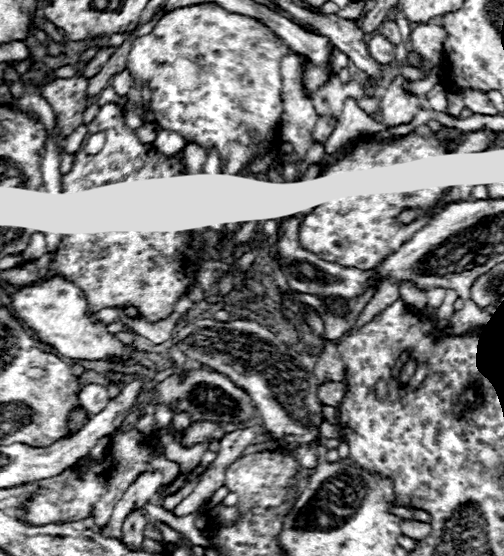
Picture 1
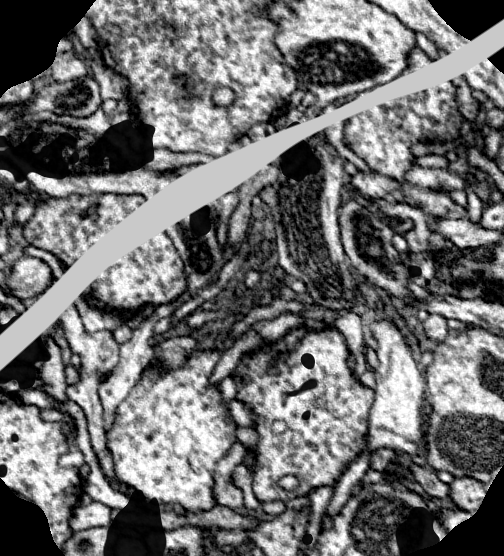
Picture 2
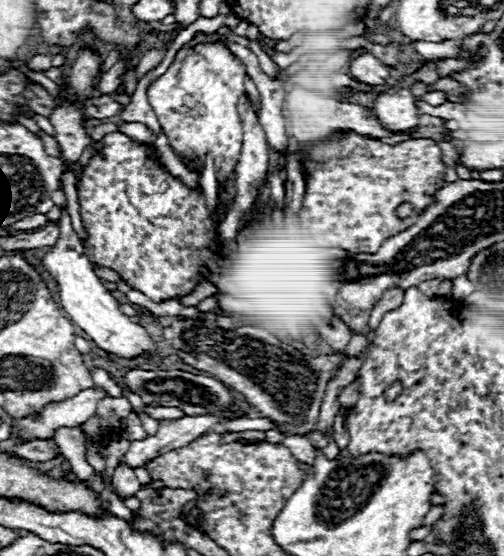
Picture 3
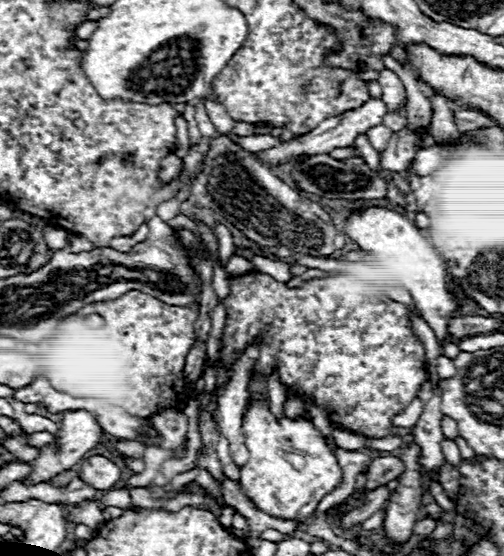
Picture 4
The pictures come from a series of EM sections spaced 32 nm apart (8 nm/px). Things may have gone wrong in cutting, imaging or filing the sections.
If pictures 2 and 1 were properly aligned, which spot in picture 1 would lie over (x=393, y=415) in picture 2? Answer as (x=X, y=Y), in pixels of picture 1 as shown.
(x=62, y=310)

